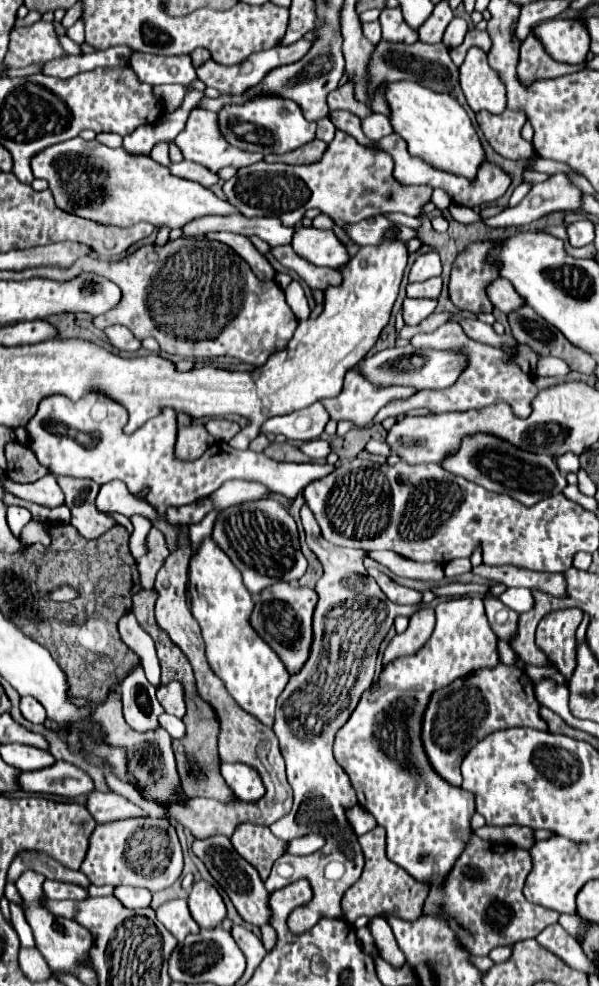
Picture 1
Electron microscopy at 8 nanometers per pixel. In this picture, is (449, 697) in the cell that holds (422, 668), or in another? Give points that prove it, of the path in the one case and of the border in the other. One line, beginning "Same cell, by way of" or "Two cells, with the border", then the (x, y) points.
Two cells, with the border (424, 746), (422, 742), (422, 724), (431, 695), (439, 689), (448, 687), (453, 681), (471, 675), (471, 673), (477, 672), (479, 669), (495, 667)

